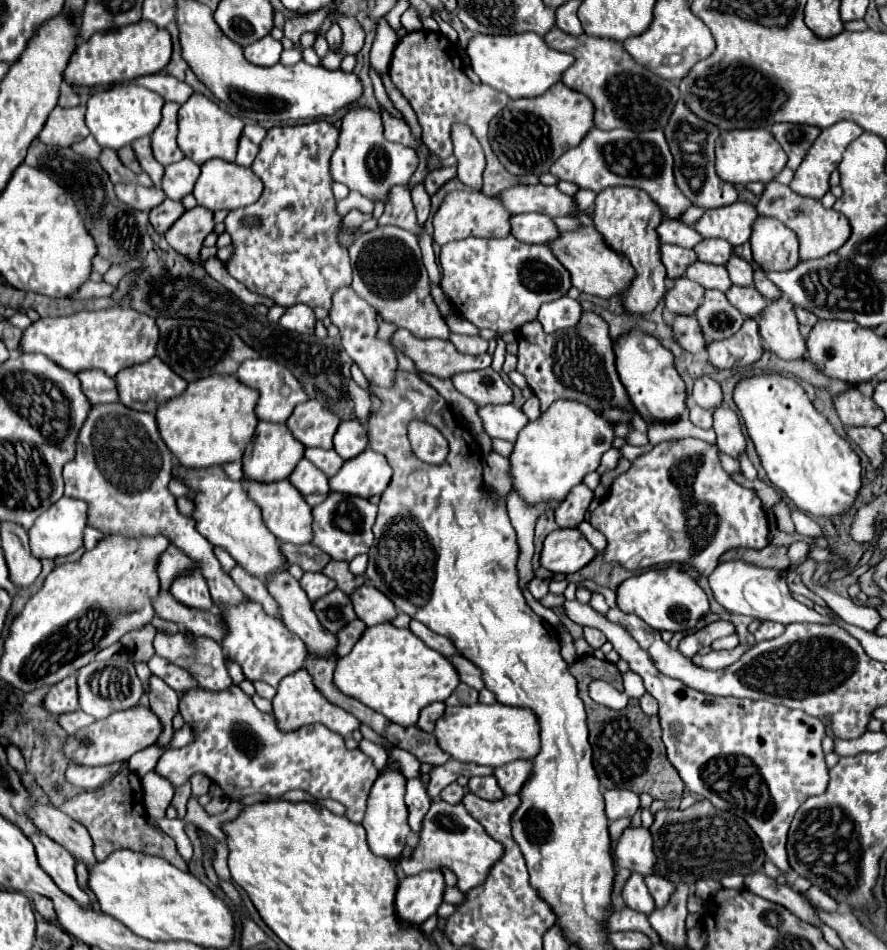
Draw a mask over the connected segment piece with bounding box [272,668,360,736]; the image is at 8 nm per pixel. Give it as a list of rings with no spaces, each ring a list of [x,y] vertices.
[[[304,668],[298,670],[296,674],[286,676],[280,682],[280,688],[278,688],[278,692],[276,692],[274,700],[272,700],[272,716],[274,716],[274,720],[276,720],[276,724],[278,724],[278,728],[282,732],[292,732],[292,730],[300,728],[300,726],[308,726],[308,724],[324,724],[328,730],[332,730],[332,732],[336,732],[340,736],[348,736],[360,726],[360,722],[352,714],[348,714],[346,710],[330,704],[314,688],[312,678]]]

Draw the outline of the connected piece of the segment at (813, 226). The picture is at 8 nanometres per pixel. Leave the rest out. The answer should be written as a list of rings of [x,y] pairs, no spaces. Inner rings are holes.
[[[770,180],[756,204],[756,210],[760,216],[770,216],[778,218],[784,222],[790,230],[796,232],[800,240],[800,258],[810,260],[810,258],[822,258],[834,250],[838,250],[850,236],[850,224],[848,220],[838,214],[836,210],[828,210],[822,206],[820,200],[814,198],[804,198],[796,192],[790,190],[790,186],[784,186],[776,180]]]

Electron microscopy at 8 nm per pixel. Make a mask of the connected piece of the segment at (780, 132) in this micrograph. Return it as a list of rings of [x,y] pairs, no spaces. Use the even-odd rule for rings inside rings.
[[[774,124],[770,132],[774,134],[778,144],[788,154],[788,164],[786,166],[796,170],[800,166],[800,162],[804,160],[806,152],[810,150],[810,146],[814,144],[814,140],[818,138],[820,128],[800,126],[800,124]]]

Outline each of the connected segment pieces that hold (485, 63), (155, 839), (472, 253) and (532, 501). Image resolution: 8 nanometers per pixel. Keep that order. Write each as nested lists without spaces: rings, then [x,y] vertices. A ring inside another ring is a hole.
[[[476,34],[472,36],[468,48],[466,48],[472,70],[480,76],[482,84],[488,84],[510,98],[534,98],[544,94],[550,86],[558,84],[562,74],[572,66],[574,58],[572,54],[564,54],[558,50],[552,50],[546,46],[546,42],[534,34],[512,34],[512,36],[484,36]]]
[[[122,768],[112,780],[108,780],[100,788],[82,792],[82,794],[66,800],[60,806],[60,810],[64,814],[68,814],[70,818],[74,818],[76,822],[80,822],[82,826],[86,826],[86,830],[92,836],[92,842],[94,842],[96,860],[104,860],[114,850],[128,848],[128,850],[134,850],[134,852],[162,856],[172,866],[176,866],[180,870],[188,870],[188,864],[178,854],[172,838],[148,824],[148,814],[146,814],[146,808],[144,808],[142,780],[130,768]]]
[[[514,236],[450,242],[440,252],[440,268],[440,286],[456,312],[474,326],[490,328],[498,334],[534,320],[544,302],[564,296],[570,288],[568,272],[548,246],[524,244]]]
[[[556,400],[542,416],[526,424],[508,456],[512,490],[524,500],[526,506],[548,504],[548,500],[564,500],[570,488],[578,486],[588,472],[594,472],[606,450],[612,448],[614,432],[592,408],[574,400]]]

